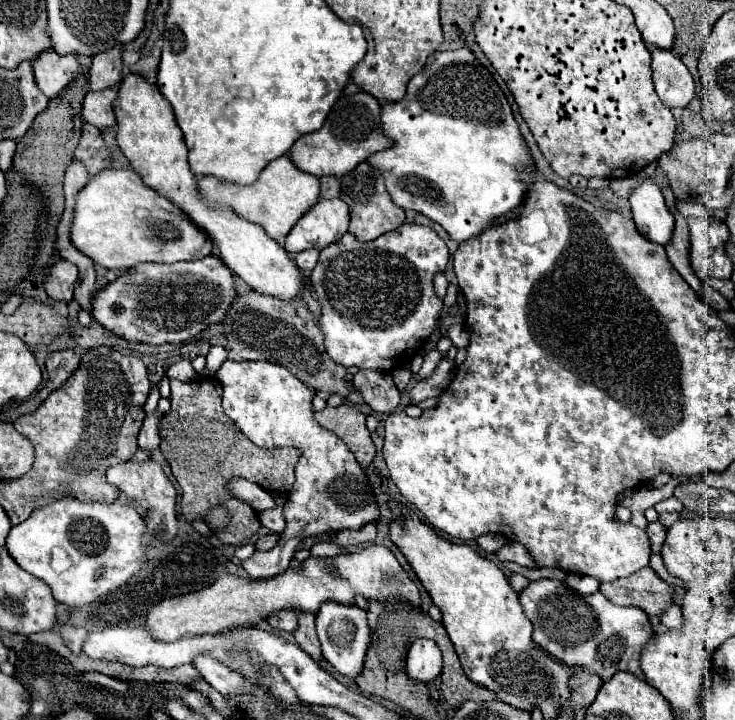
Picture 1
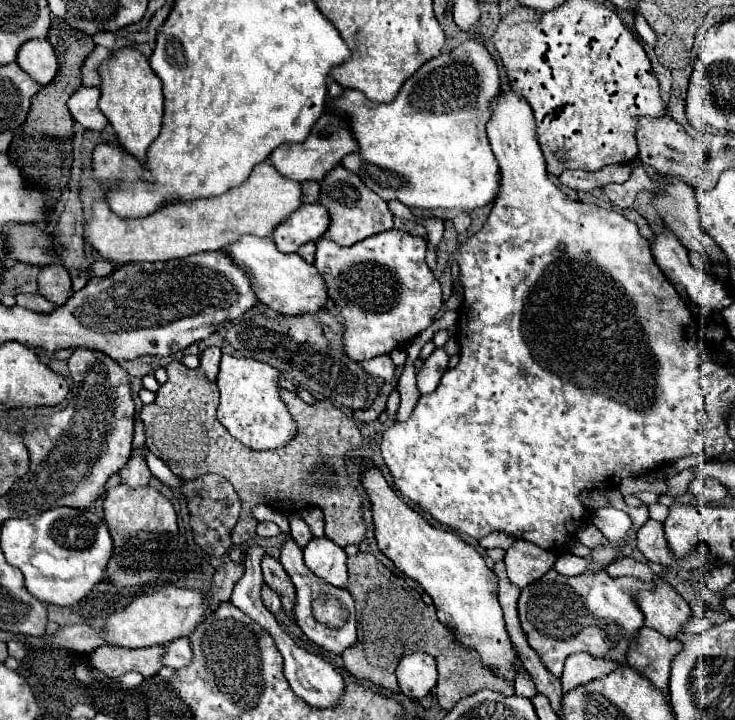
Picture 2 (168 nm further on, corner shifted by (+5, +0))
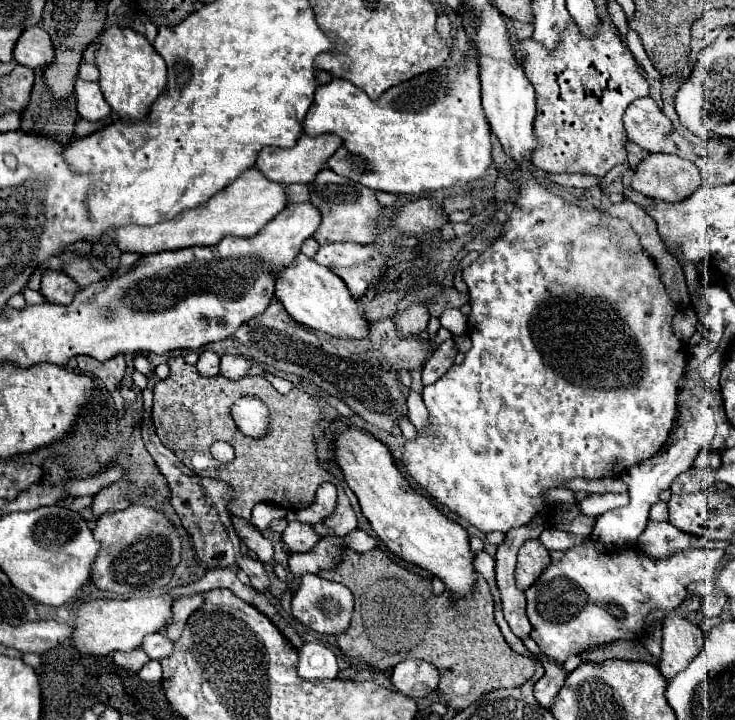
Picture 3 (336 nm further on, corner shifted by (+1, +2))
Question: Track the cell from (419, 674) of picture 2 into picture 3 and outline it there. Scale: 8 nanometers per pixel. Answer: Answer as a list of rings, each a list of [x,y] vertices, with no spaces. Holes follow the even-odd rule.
[[[405,660],[393,668],[391,684],[409,698],[425,698],[437,690],[439,670],[425,660]]]

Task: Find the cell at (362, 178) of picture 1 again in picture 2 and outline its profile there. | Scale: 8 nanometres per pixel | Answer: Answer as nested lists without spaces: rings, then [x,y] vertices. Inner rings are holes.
[[[335,166],[321,180],[319,204],[323,204],[331,216],[331,224],[325,230],[323,238],[329,238],[339,246],[351,246],[359,240],[365,240],[369,236],[375,236],[379,232],[387,232],[393,228],[393,214],[389,212],[387,202],[379,198],[373,190],[363,186],[359,176],[347,172],[343,166]]]

